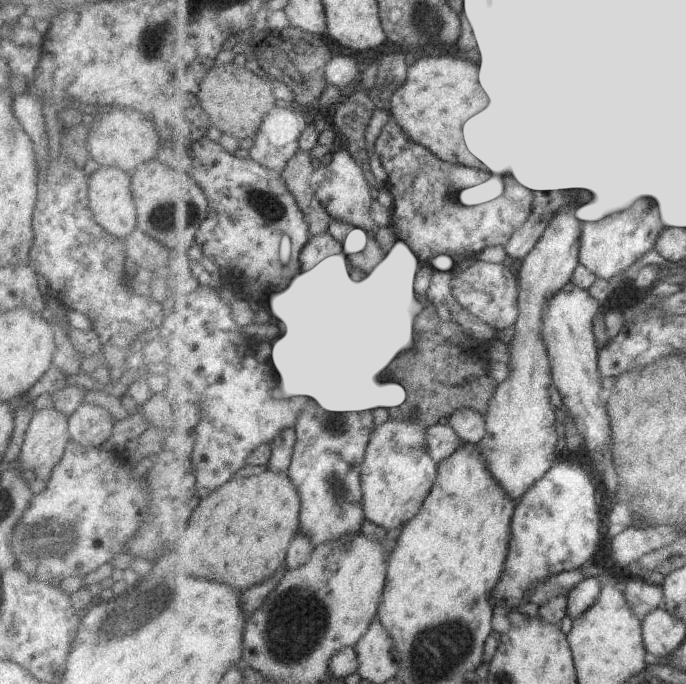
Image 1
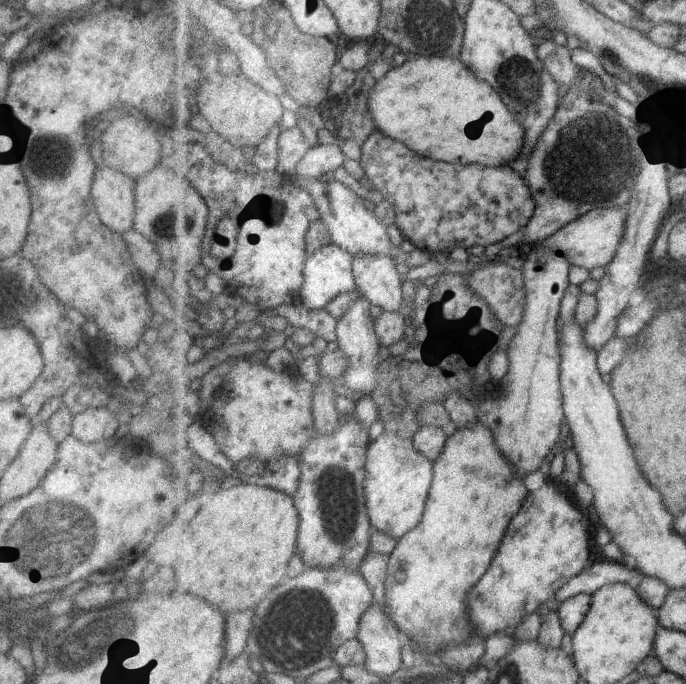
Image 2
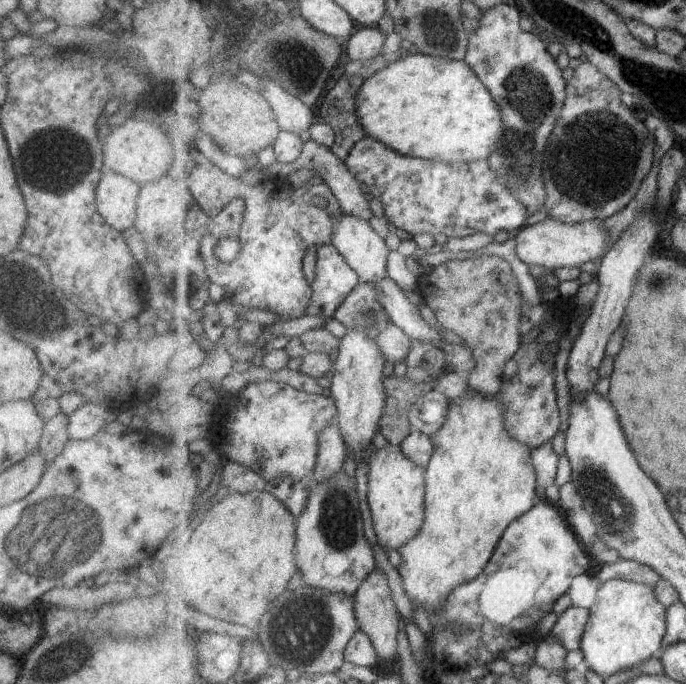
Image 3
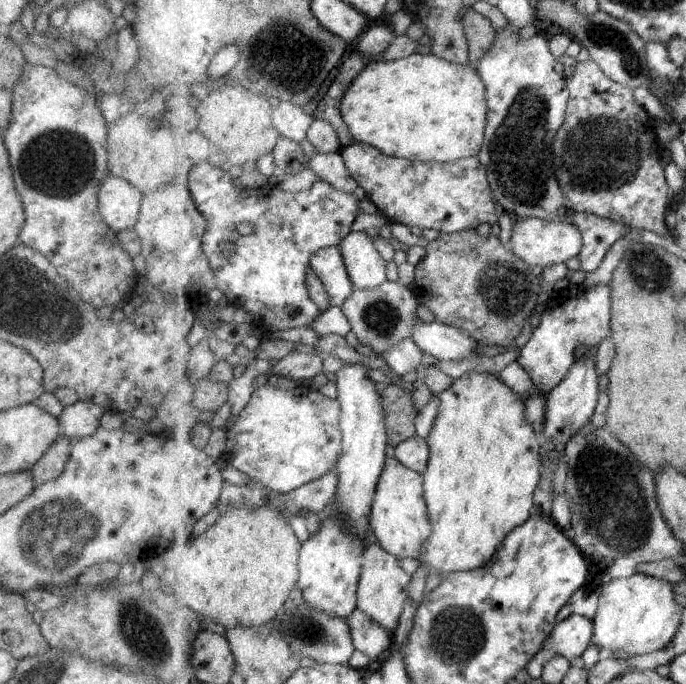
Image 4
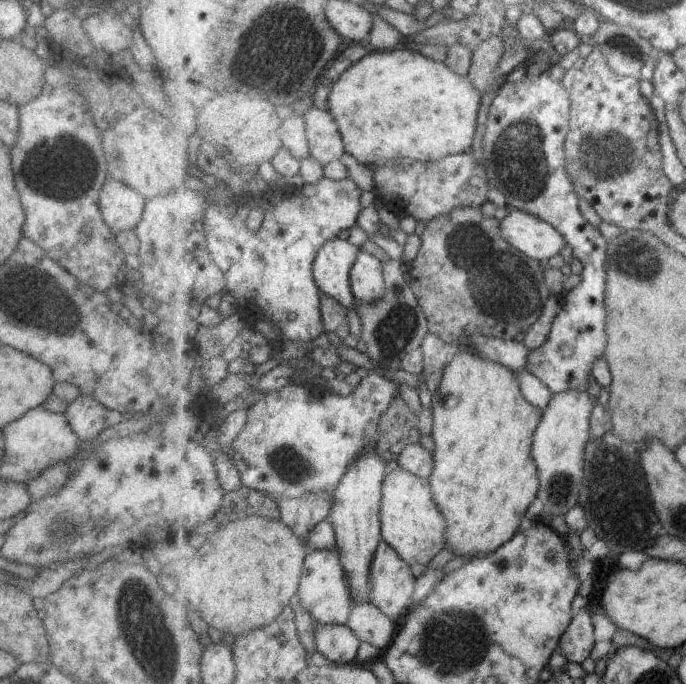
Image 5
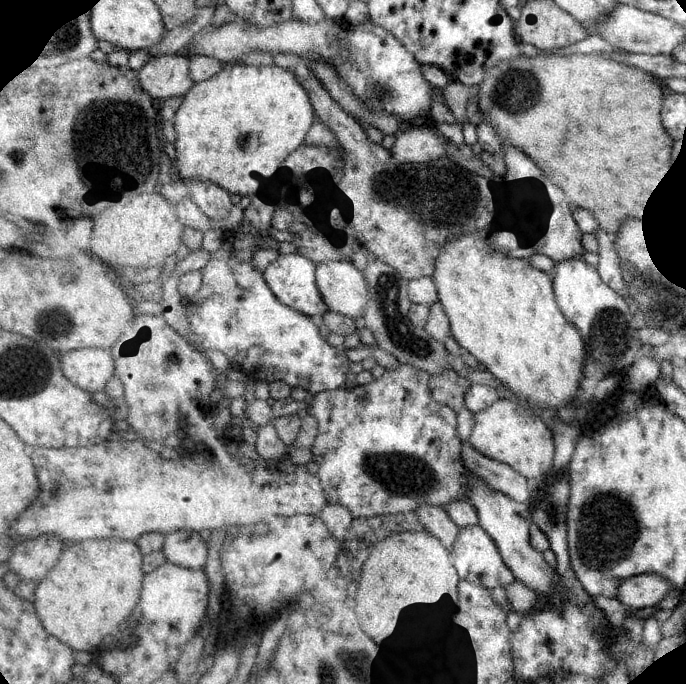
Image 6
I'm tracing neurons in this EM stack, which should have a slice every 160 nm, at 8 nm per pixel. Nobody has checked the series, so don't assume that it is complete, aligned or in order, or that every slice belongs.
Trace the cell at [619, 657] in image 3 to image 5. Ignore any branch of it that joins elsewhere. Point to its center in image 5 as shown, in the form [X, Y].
[660, 602]

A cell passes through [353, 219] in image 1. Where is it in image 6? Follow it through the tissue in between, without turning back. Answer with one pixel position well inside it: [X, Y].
[346, 290]

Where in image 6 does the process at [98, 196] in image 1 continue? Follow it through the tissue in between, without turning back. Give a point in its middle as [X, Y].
[91, 368]

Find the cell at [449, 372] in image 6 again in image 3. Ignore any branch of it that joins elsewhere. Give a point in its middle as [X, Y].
[393, 425]

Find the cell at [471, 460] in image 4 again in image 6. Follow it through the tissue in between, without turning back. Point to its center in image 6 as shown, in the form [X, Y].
[505, 313]

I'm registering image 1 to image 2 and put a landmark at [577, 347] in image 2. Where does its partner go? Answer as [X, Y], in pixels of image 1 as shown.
[577, 347]

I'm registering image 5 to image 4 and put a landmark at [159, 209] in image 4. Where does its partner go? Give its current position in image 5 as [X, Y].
[159, 209]

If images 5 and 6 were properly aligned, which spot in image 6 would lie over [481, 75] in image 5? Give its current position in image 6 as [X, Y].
[294, 46]

